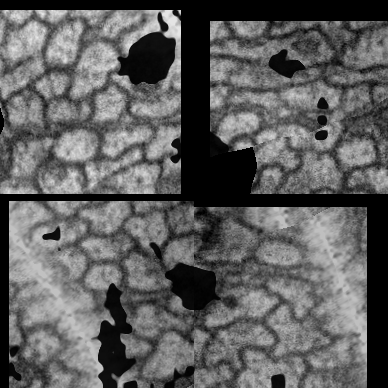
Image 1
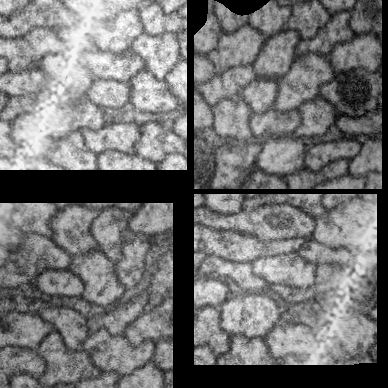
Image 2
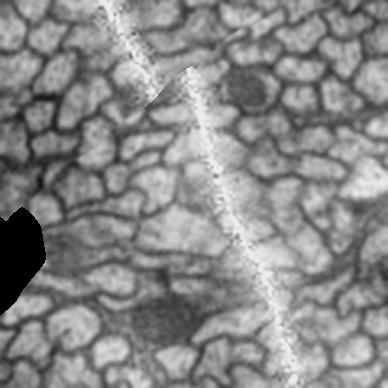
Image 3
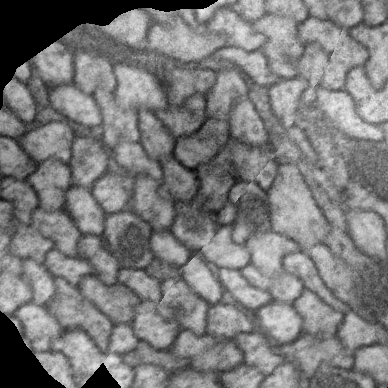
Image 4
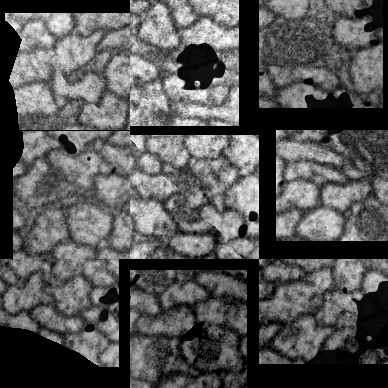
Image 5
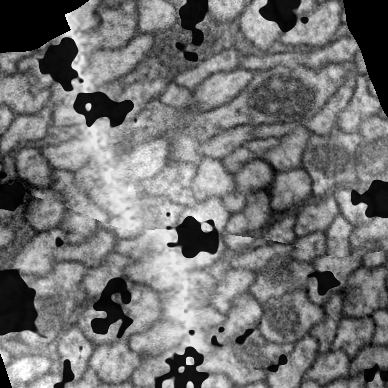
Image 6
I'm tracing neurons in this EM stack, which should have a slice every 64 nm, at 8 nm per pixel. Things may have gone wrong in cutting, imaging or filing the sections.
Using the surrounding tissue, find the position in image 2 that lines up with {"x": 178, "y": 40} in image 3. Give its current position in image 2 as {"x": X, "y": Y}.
{"x": 19, "y": 26}

